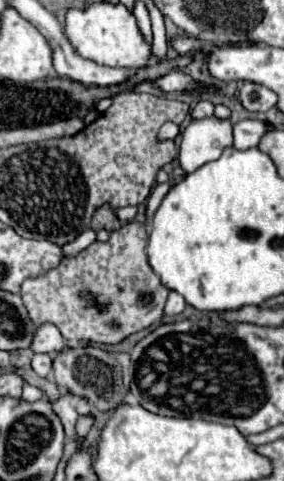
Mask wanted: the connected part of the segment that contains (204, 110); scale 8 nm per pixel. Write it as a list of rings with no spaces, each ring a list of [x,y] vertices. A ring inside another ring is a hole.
[[[199,101],[191,111],[191,119],[205,119],[205,117],[213,117],[213,103]]]

